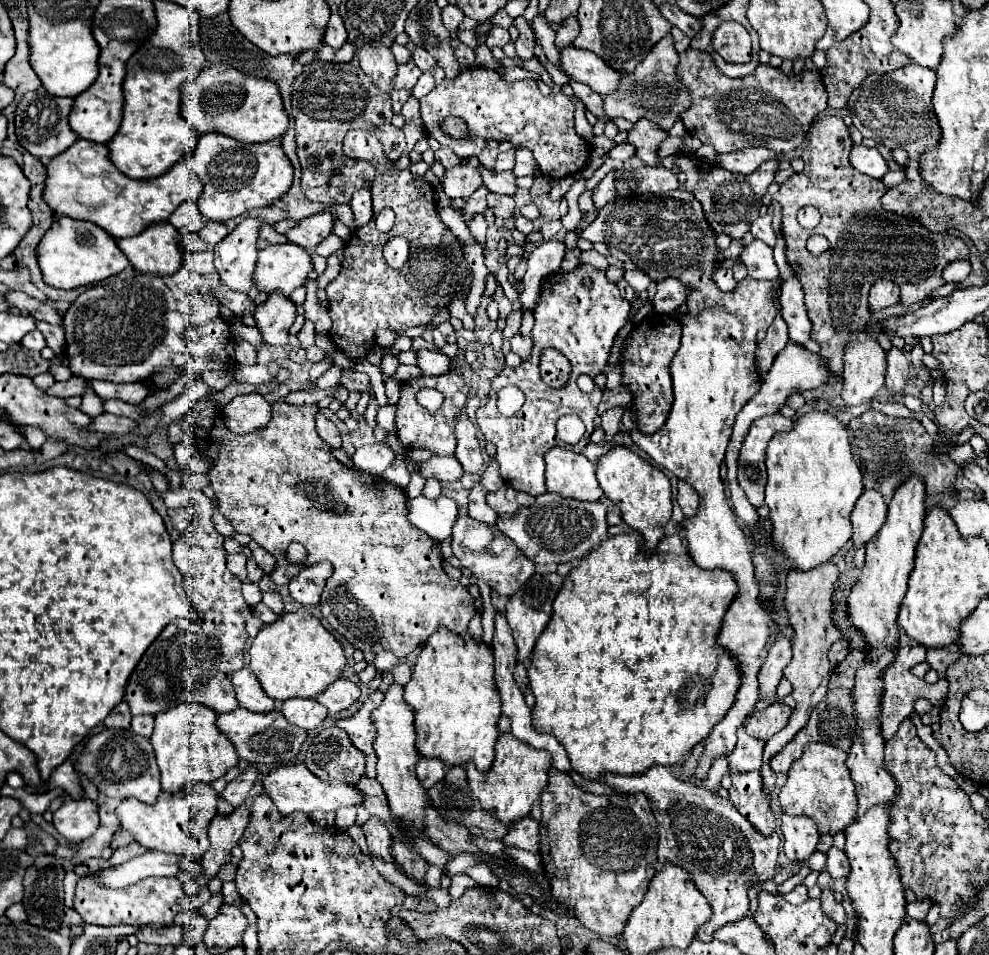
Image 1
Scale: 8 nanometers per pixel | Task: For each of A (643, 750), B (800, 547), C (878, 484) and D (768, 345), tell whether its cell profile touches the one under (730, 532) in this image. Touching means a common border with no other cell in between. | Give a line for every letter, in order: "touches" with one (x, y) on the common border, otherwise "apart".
A: touches (720, 629)
B: apart
C: apart
D: touches (755, 362)

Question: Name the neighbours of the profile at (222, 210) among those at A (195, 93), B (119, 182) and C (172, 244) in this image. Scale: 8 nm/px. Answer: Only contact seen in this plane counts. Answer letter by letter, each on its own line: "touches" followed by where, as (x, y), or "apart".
A: touches (238, 139)
B: touches (197, 177)
C: apart

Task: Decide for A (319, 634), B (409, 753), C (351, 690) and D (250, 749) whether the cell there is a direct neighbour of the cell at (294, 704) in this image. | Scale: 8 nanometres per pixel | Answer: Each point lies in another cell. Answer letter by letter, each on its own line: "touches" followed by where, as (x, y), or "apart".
A: touches (297, 697)
B: apart
C: touches (322, 705)
D: touches (291, 723)

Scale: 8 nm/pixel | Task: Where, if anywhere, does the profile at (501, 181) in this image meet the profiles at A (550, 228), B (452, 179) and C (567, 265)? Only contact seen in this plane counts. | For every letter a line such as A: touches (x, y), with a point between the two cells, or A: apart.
A: apart
B: touches (480, 176)
C: apart

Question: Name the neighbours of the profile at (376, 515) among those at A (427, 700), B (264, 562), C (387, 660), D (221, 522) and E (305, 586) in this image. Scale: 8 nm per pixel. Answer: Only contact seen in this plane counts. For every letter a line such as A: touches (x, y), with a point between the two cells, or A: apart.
A: touches (447, 629)
B: touches (268, 552)
C: touches (387, 650)
D: touches (226, 517)
E: touches (326, 579)

